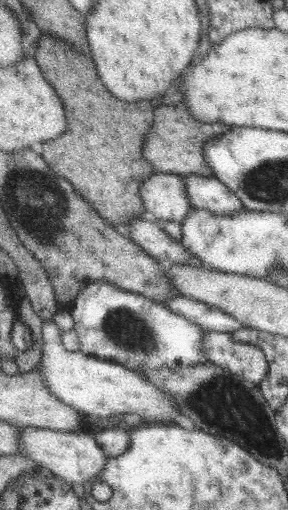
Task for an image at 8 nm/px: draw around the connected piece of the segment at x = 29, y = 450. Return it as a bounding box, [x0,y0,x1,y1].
[19,427,108,486]

